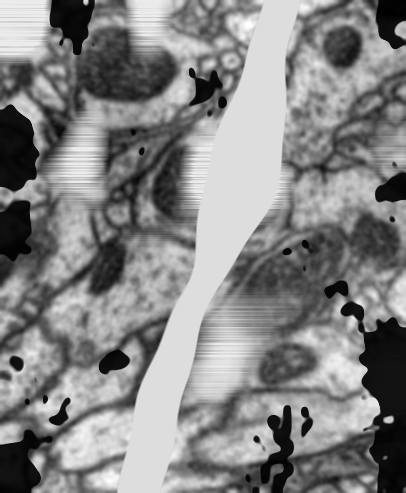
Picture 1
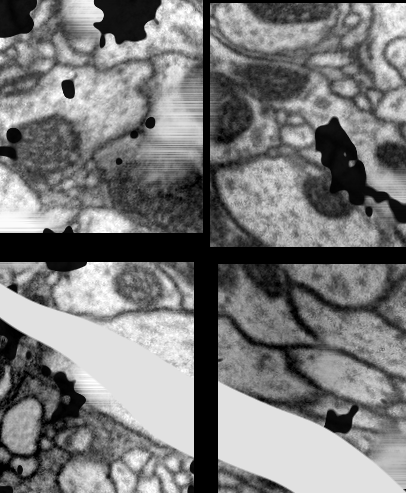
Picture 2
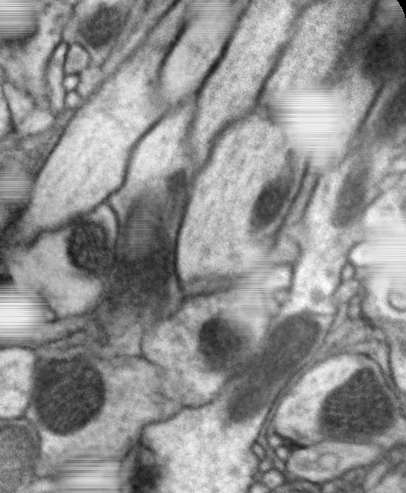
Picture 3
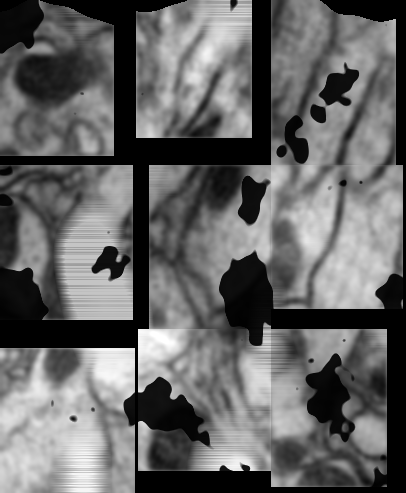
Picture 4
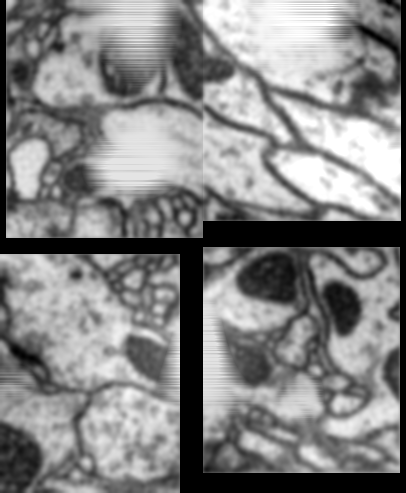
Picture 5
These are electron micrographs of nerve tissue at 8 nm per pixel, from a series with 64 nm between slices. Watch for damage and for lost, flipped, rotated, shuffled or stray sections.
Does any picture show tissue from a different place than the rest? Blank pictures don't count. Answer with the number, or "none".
none

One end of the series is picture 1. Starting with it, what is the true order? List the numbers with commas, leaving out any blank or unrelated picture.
1, 2, 3, 4, 5

